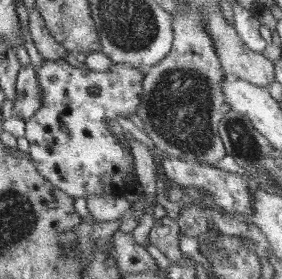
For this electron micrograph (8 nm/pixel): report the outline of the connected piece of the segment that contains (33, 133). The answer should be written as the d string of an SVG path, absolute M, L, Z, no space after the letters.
M43 58L40 66L34 67L34 71L41 87L42 107L38 114L24 122L24 137L28 142L30 159L38 173L73 199L125 191L128 188L128 178L132 176L131 153L128 145L123 147L112 137L106 122L119 116L127 118L136 112L141 100L143 72L125 63L112 62L106 71L92 71L76 68L63 59L50 61Z

